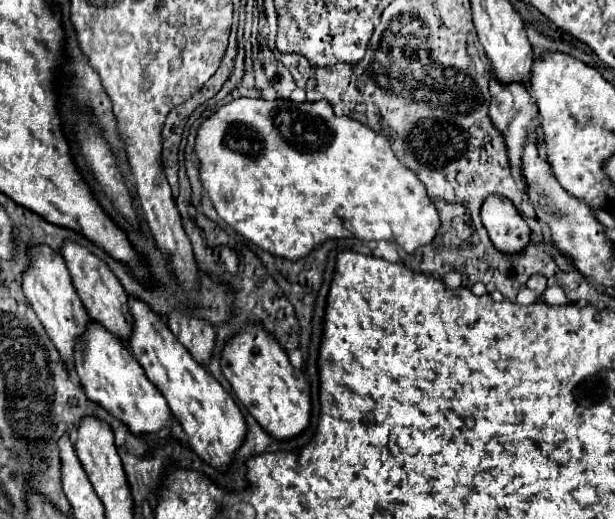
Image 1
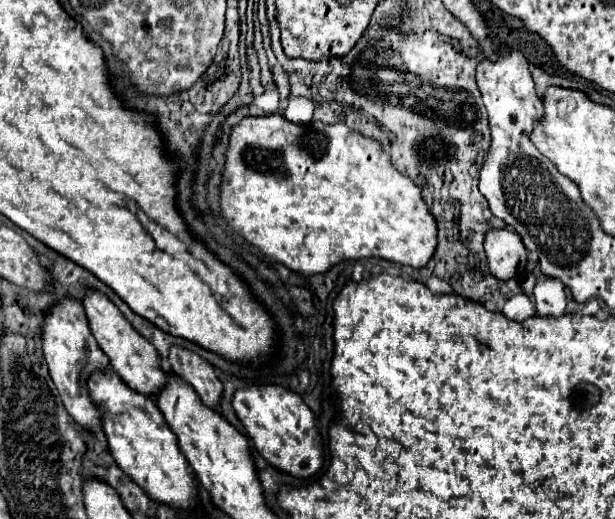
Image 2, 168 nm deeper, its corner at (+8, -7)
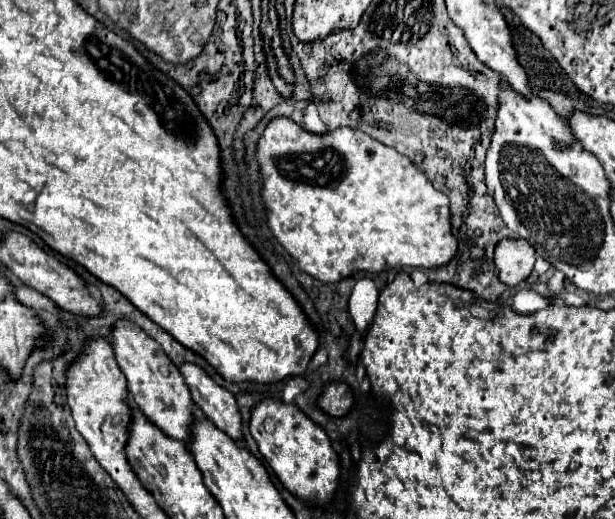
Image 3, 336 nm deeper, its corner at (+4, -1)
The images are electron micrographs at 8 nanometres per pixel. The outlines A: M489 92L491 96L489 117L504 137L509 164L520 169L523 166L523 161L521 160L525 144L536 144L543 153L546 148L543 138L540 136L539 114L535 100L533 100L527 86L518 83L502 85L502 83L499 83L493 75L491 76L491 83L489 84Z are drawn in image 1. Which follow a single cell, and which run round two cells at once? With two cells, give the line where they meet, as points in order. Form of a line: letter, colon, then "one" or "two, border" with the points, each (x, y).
A: one

